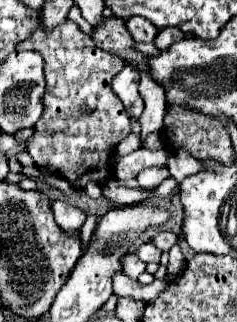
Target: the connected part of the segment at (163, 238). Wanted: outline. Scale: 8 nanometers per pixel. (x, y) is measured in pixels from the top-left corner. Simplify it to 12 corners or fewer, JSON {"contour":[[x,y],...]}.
{"contour":[[160,230],[152,236],[152,244],[170,250],[176,234]]}

